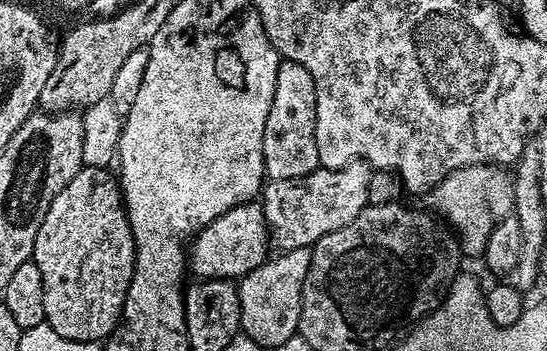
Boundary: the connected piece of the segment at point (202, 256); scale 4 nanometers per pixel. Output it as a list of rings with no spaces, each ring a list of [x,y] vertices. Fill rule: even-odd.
[[[250,202],[227,210],[227,214],[219,214],[219,218],[212,220],[206,228],[201,229],[196,236],[192,237],[187,248],[187,268],[192,275],[193,272],[197,275],[194,277],[198,281],[232,280],[237,282],[242,276],[251,274],[251,270],[255,270],[260,264],[265,263],[270,252],[271,236],[267,231],[264,207],[260,203]]]

